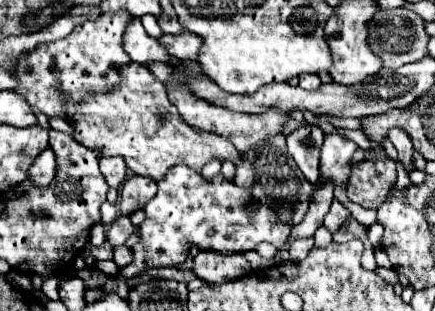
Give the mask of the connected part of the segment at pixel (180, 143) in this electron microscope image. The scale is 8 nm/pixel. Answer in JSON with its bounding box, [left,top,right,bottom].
[68,60,240,180]

